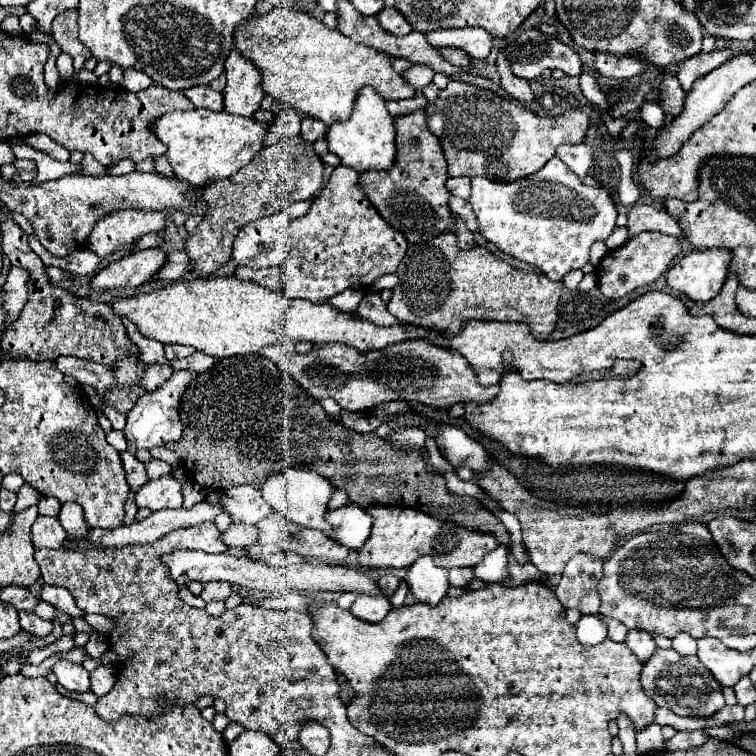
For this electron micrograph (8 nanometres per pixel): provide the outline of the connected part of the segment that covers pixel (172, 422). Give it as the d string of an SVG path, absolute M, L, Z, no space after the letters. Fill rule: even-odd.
M174 370L172 378L166 380L160 388L146 392L144 396L138 398L138 404L128 412L128 422L124 428L126 438L136 446L136 448L152 448L152 446L164 446L166 442L180 440L182 436L182 422L180 422L180 400L186 388L194 382L194 376L198 376L196 370Z

